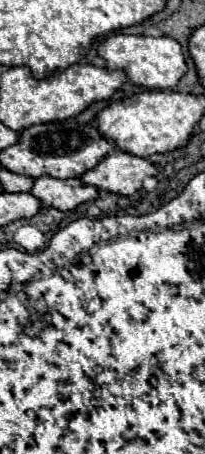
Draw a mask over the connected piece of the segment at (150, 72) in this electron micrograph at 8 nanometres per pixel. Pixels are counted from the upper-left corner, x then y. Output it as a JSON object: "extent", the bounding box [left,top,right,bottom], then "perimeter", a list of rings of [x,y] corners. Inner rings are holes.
{"extent":[99,34,187,88],"perimeter":[[[111,34],[99,44],[99,56],[107,60],[107,70],[123,70],[133,84],[145,88],[173,88],[187,72],[187,60],[181,44],[175,38],[161,36],[129,36]]]}

